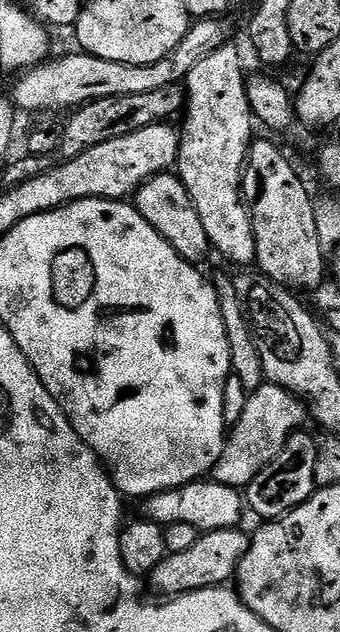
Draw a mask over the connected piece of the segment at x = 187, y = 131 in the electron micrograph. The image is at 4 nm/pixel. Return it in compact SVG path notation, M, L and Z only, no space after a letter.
M236 43L225 44L219 50L207 54L191 74L185 79L185 128L181 132L181 150L175 165L176 175L181 177L187 194L191 194L191 202L195 210L199 210L199 219L203 221L203 230L207 230L212 251L218 252L225 260L238 264L238 269L245 270L257 263L255 250L255 230L251 222L249 206L241 191L241 180L245 176L245 163L249 157L249 147L253 145L253 107L247 98L247 71L241 65L241 52Z

